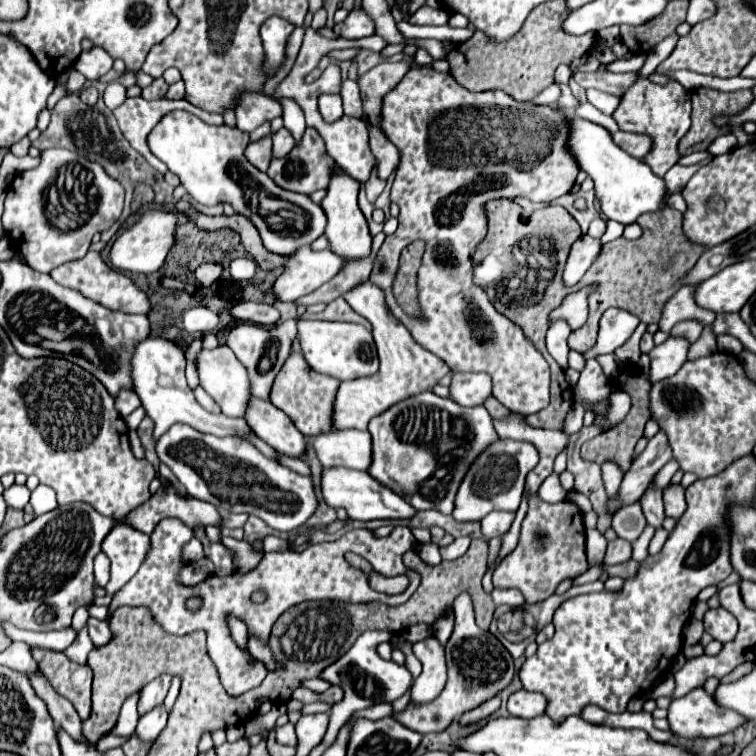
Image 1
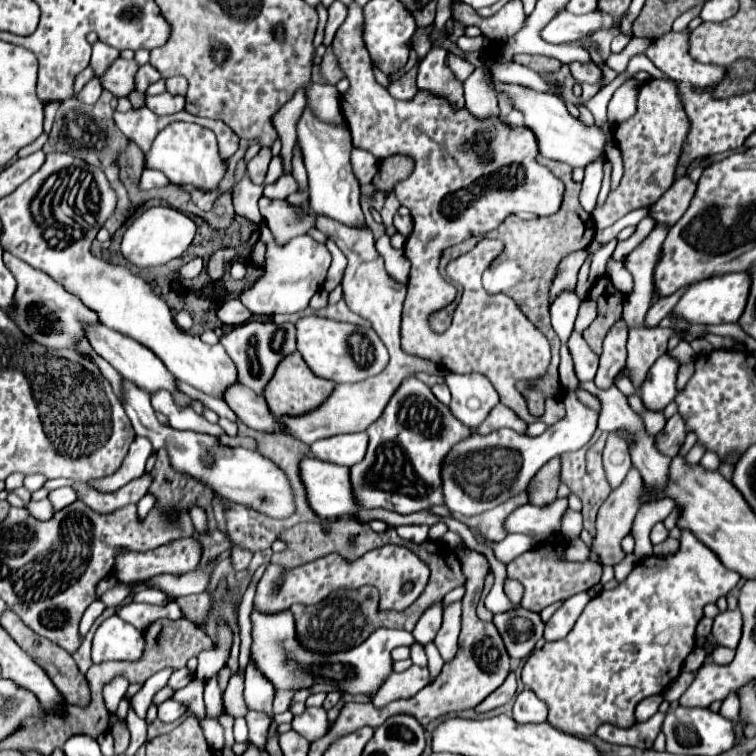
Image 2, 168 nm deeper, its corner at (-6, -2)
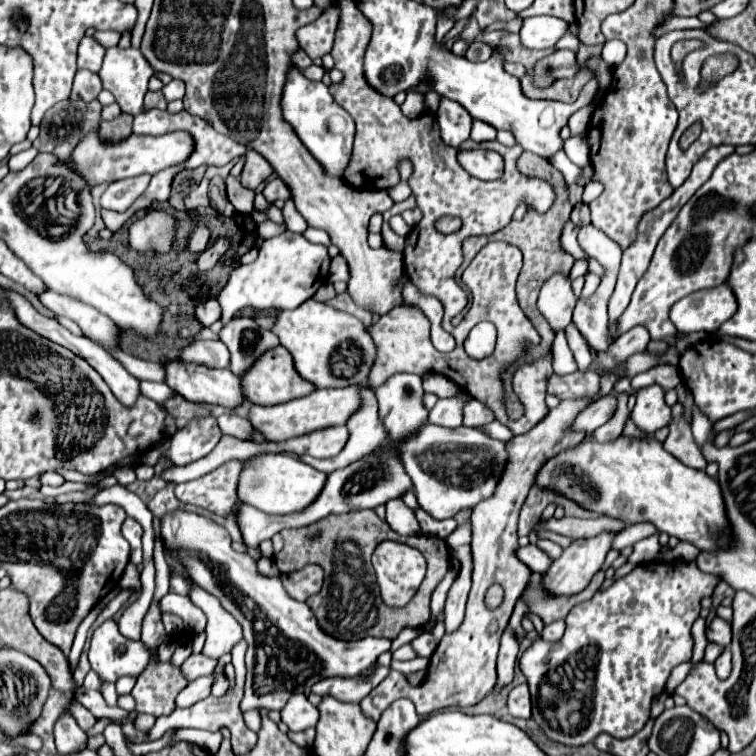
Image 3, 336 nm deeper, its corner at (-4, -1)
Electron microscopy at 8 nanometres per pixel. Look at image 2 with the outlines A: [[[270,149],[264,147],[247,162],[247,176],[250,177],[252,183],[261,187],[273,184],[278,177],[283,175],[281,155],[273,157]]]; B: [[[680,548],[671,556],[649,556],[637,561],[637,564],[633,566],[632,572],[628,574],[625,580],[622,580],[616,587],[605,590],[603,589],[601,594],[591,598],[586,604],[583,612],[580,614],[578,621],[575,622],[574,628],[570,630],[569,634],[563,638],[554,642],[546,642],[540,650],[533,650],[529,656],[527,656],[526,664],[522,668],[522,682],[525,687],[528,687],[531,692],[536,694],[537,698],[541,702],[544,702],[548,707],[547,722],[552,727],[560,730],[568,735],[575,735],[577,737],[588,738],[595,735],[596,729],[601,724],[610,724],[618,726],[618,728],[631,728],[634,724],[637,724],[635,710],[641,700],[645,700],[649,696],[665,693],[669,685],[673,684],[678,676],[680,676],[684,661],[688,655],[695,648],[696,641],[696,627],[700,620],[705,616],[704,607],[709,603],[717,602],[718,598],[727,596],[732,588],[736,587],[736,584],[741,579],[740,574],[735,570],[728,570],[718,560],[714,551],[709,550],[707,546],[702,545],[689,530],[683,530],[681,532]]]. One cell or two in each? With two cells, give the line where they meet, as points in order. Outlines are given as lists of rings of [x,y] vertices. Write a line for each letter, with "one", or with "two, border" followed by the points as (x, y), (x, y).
A: two, border (273, 157), (269, 161), (261, 185)
B: one

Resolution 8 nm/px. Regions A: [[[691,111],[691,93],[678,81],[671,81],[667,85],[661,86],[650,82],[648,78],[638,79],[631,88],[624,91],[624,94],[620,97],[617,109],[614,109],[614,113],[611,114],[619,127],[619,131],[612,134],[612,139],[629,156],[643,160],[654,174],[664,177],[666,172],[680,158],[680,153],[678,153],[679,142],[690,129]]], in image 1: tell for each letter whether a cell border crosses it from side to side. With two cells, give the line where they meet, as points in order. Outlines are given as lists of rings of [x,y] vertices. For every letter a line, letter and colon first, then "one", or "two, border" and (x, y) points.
A: two, border (619, 131), (641, 132), (652, 139), (652, 148), (643, 159)

